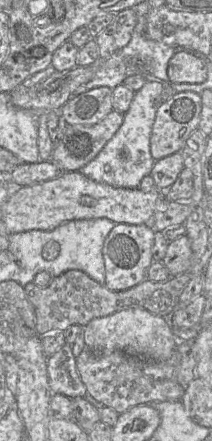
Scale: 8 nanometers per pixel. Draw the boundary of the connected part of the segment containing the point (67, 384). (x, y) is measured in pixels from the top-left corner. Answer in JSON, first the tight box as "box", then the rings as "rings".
{"box":[47,343,87,399],"rings":[[[65,343],[55,354],[48,357],[47,373],[53,394],[62,394],[71,399],[85,397],[87,394],[87,389],[77,371],[71,345]]]}

